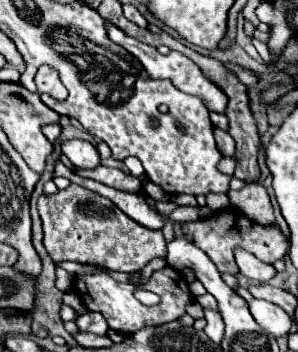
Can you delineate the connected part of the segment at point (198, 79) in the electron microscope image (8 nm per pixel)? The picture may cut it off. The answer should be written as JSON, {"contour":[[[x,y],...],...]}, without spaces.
{"contour":[[[107,23],[107,35],[109,35],[111,41],[115,41],[115,43],[121,45],[123,49],[127,49],[131,55],[135,55],[135,57],[141,61],[141,65],[145,67],[145,71],[149,73],[149,77],[153,77],[153,79],[169,79],[179,91],[189,93],[189,95],[195,95],[195,97],[201,97],[201,99],[205,101],[205,105],[209,107],[209,111],[217,111],[217,113],[223,113],[223,111],[225,111],[225,107],[227,107],[227,97],[223,95],[223,91],[221,91],[215,83],[211,83],[211,81],[203,75],[203,71],[201,71],[189,57],[185,57],[183,53],[169,51],[167,55],[161,55],[155,47],[145,45],[145,43],[133,39],[133,37],[125,35],[121,29],[117,29],[117,27],[111,25],[111,23]]]}

